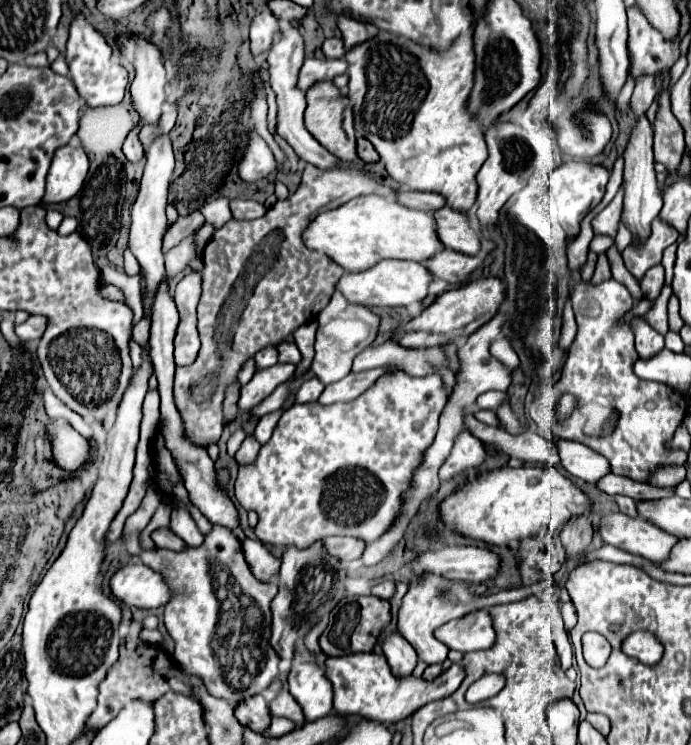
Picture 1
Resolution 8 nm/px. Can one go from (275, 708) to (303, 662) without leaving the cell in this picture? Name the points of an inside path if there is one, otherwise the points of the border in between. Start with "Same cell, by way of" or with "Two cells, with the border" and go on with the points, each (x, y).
Two cells, with the border (286, 687), (289, 689), (289, 694), (296, 699), (298, 705), (302, 708), (307, 722)

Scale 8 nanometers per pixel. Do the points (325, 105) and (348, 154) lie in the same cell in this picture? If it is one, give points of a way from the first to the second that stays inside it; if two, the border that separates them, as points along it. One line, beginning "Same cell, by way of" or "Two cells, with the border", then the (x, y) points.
Same cell, by way of (332, 129)

